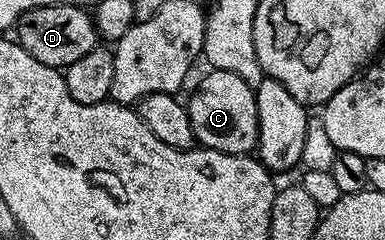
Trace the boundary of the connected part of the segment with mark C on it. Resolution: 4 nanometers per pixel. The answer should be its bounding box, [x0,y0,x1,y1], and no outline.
[186,69,260,155]

